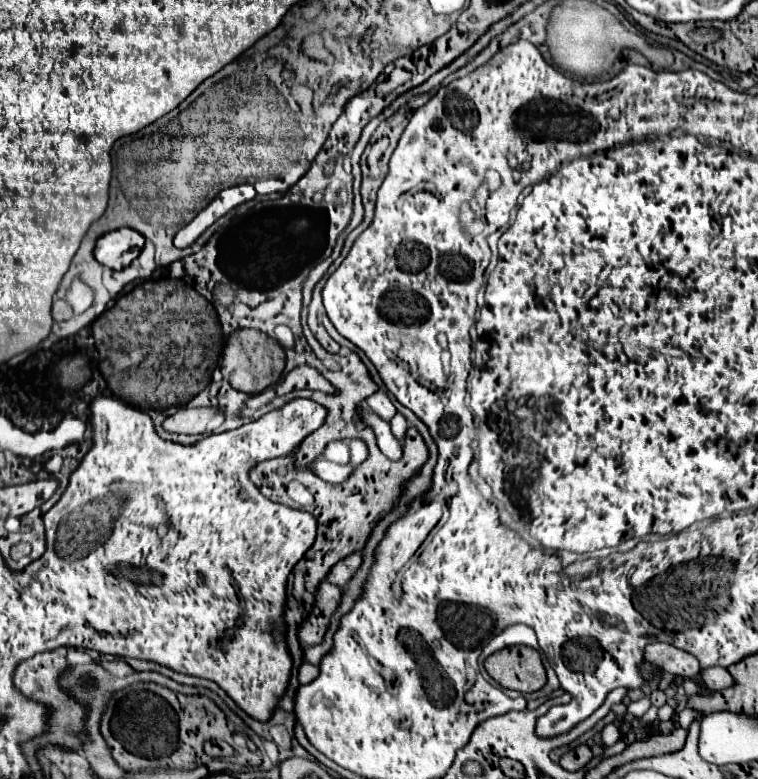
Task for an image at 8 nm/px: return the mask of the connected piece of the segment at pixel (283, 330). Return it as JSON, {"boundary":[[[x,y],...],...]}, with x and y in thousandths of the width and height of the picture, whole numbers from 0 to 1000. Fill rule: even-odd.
{"boundary":[[[365,418],[363,421],[363,434],[376,444],[376,447],[384,447],[387,444],[387,429],[384,429],[384,421],[381,418]]]}

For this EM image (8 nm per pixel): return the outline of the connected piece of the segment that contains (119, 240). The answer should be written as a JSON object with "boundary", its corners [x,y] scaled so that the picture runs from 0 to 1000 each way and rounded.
{"boundary":[[[157,293],[136,300],[125,316],[125,331],[141,344],[168,344],[189,321],[191,306],[175,293]]]}

